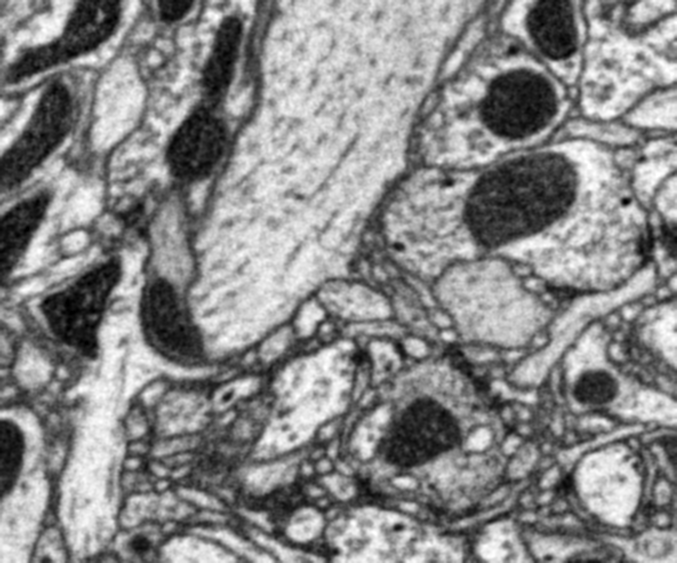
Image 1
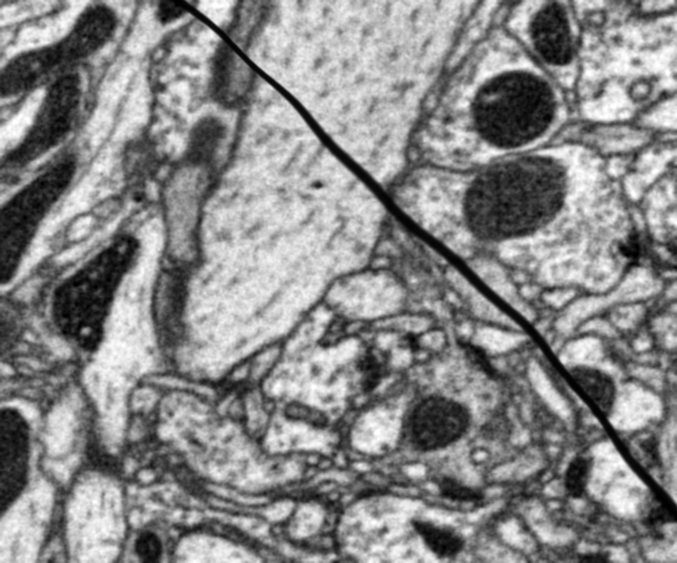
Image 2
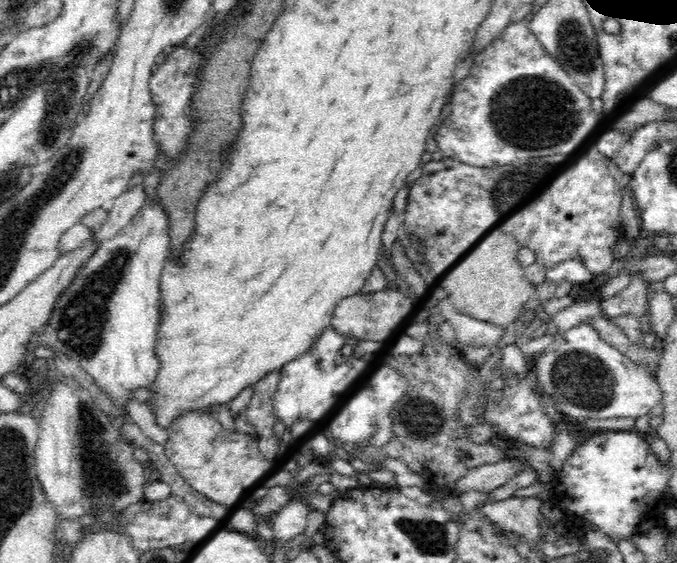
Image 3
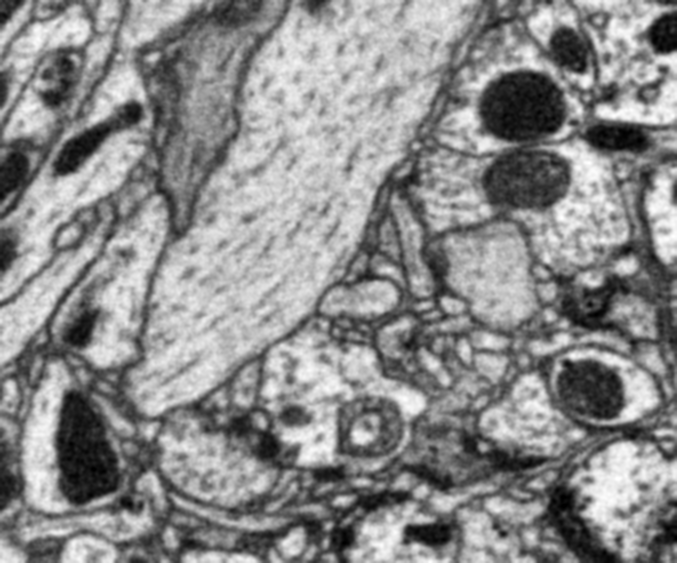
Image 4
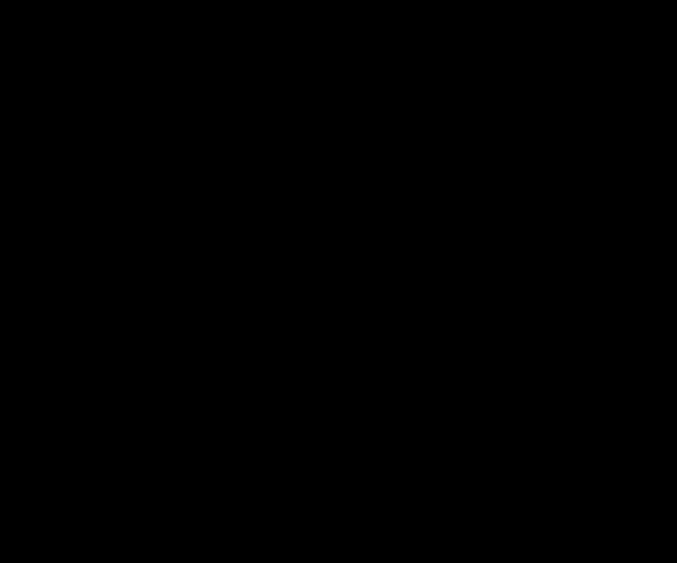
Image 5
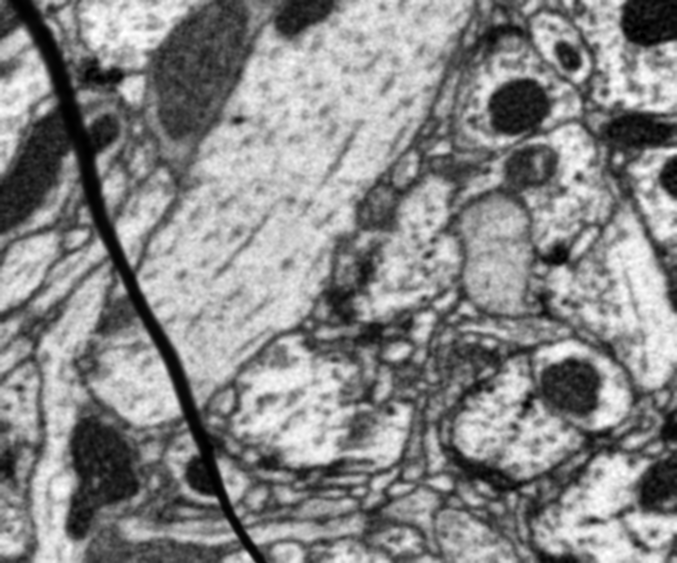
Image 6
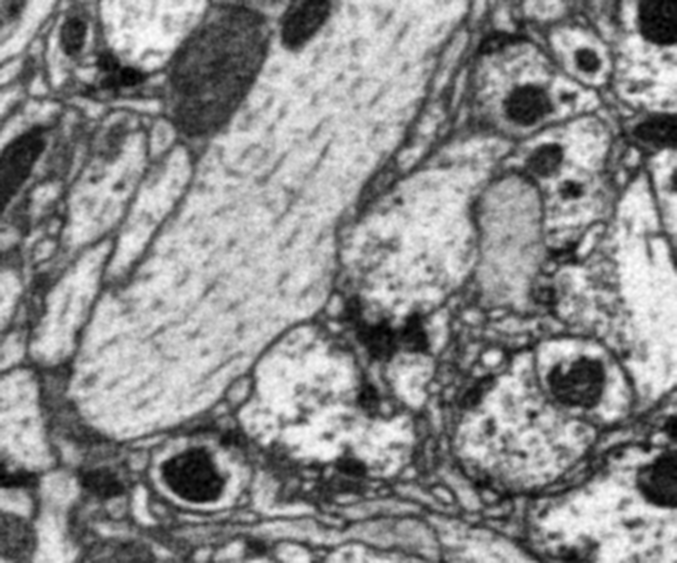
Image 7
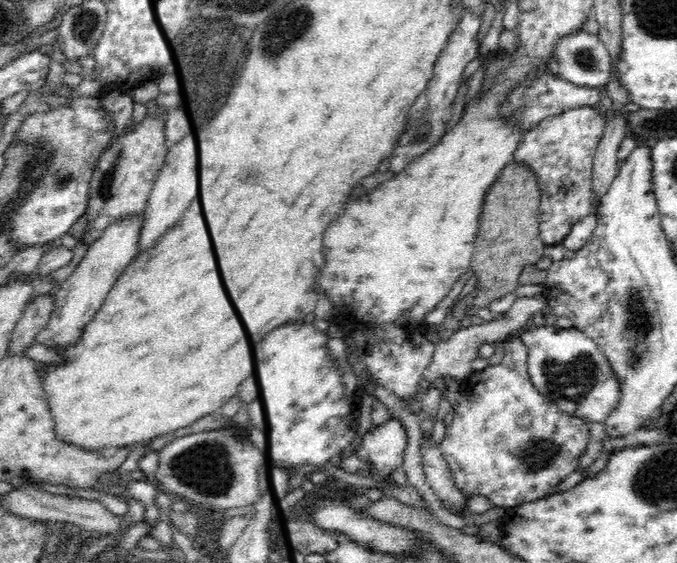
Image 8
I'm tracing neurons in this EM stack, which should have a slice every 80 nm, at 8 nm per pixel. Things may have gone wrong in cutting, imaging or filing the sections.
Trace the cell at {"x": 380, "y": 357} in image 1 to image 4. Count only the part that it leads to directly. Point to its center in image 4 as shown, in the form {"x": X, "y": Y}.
{"x": 393, "y": 340}

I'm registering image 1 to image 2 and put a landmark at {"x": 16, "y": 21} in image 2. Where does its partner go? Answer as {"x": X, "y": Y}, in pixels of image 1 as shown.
{"x": 11, "y": 17}

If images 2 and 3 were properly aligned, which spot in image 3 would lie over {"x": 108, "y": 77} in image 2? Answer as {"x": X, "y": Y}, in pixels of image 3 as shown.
{"x": 102, "y": 89}

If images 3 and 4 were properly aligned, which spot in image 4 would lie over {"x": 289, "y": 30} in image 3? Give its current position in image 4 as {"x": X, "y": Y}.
{"x": 289, "y": 25}

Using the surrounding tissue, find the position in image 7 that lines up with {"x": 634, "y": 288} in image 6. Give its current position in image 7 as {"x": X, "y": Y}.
{"x": 642, "y": 290}

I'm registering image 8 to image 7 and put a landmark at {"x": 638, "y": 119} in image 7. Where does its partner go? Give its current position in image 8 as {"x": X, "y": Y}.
{"x": 631, "y": 113}

